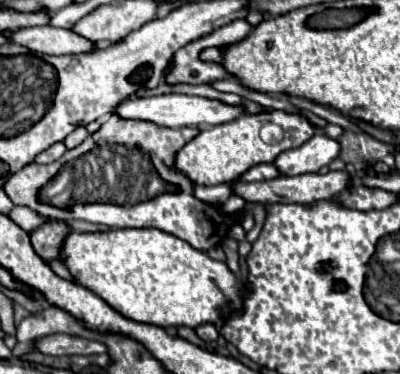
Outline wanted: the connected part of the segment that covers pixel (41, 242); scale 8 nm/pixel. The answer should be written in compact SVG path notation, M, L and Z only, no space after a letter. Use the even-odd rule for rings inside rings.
M47 220L39 228L31 230L29 236L35 252L45 262L51 262L61 258L61 246L63 246L63 240L69 236L69 226L63 220Z

